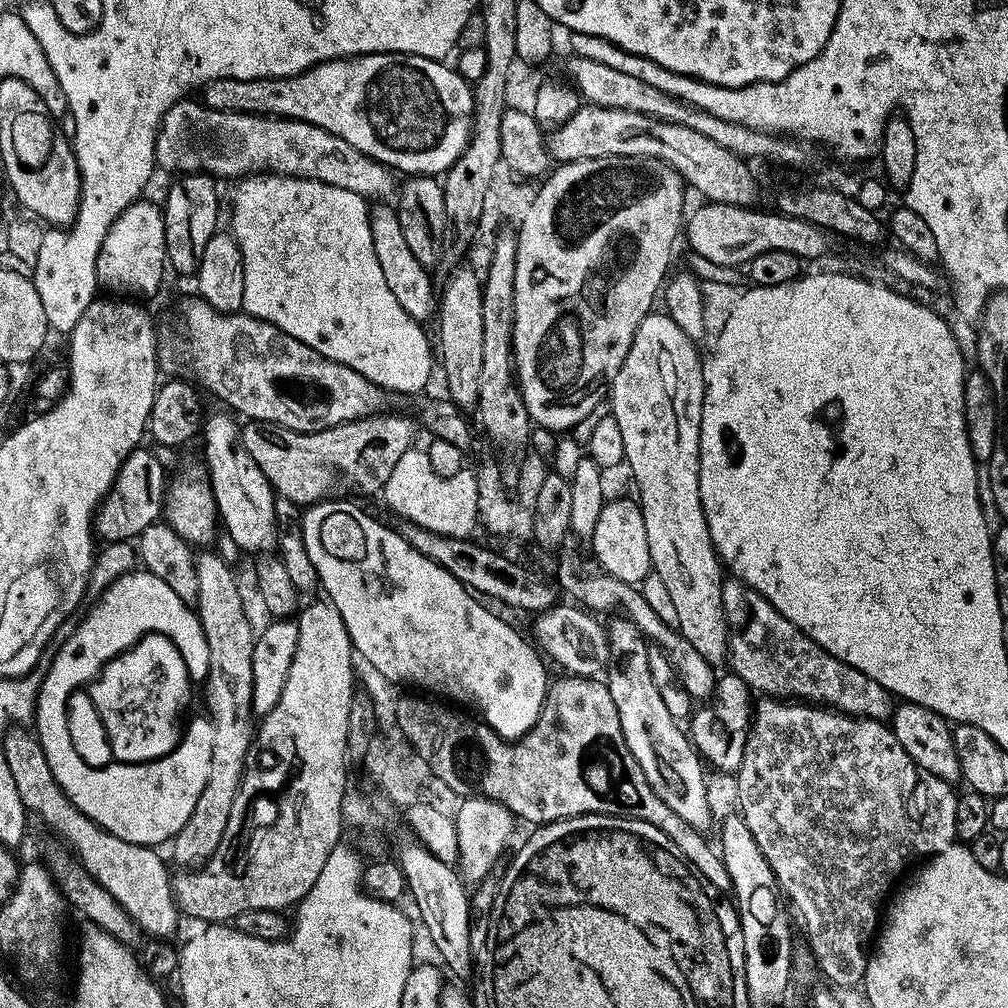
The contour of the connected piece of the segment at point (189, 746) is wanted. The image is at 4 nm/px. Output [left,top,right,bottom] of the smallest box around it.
[34,570,214,846]

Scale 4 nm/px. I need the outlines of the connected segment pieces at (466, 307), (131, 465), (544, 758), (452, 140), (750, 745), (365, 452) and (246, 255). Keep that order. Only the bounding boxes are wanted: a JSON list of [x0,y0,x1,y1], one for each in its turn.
[[438,268,484,410],[94,446,169,544],[394,676,732,890],[202,52,476,178],[734,698,957,988],[242,414,416,506],[230,174,434,393]]

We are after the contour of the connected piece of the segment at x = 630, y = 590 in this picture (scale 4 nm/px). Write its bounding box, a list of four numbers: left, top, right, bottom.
[554,556,717,701]

